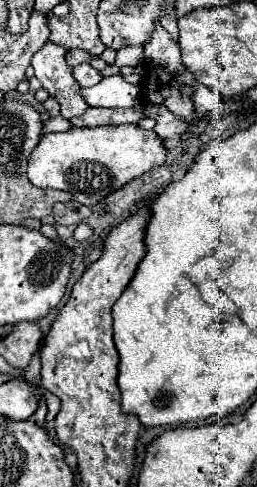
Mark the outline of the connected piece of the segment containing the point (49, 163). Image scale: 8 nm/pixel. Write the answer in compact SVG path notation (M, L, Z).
M136 125L112 127L70 127L62 133L46 133L30 155L28 179L40 189L62 189L78 195L78 203L92 207L134 177L152 167L164 165L166 149L154 131L142 131Z

